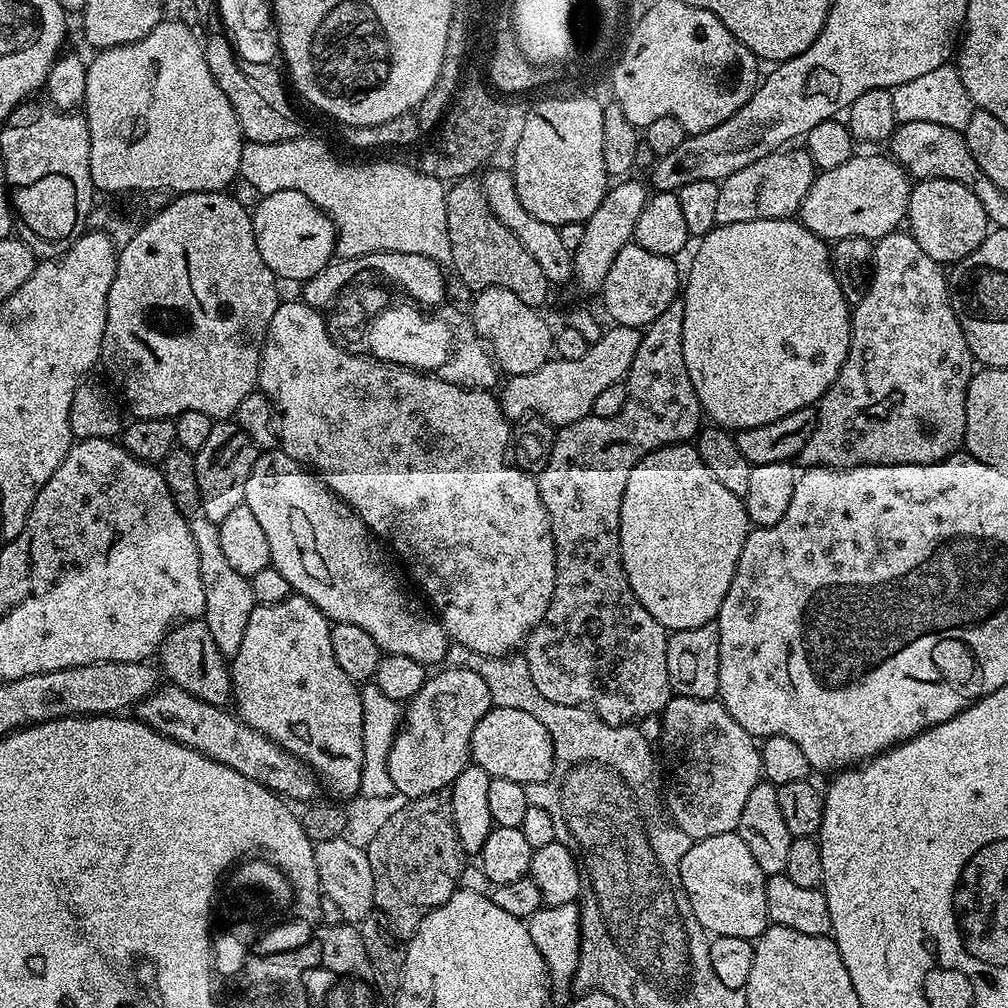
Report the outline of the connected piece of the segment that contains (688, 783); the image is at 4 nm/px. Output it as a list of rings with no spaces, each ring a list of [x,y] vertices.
[[[673,695],[672,701],[664,707],[661,715],[661,738],[658,748],[664,751],[664,764],[668,767],[668,808],[666,804],[666,812],[672,815],[671,823],[680,831],[685,832],[693,842],[702,838],[714,838],[714,834],[726,834],[739,829],[740,819],[742,818],[742,809],[746,807],[746,798],[750,798],[750,790],[754,790],[756,784],[761,783],[762,773],[760,770],[760,749],[757,741],[746,730],[742,730],[742,726],[738,726],[738,722],[734,722],[734,718],[730,718],[730,714],[724,709],[724,705],[719,699],[703,700],[702,698],[686,698],[685,696]]]

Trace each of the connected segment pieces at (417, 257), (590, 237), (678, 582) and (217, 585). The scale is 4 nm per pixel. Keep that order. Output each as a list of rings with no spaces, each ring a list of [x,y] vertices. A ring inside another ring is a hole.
[[[371,252],[365,256],[355,256],[349,260],[343,258],[333,259],[318,274],[314,274],[309,280],[303,281],[302,299],[305,304],[312,308],[321,310],[327,309],[327,304],[355,278],[359,272],[373,272],[376,276],[381,276],[384,280],[389,280],[392,284],[397,284],[405,292],[407,299],[413,305],[424,310],[436,308],[444,300],[448,288],[444,285],[442,266],[422,254],[402,254],[401,252]]]
[[[624,178],[613,183],[602,198],[602,206],[598,206],[598,210],[594,210],[594,214],[590,214],[590,218],[583,223],[582,243],[572,253],[572,280],[584,292],[599,293],[603,289],[606,274],[610,274],[610,265],[614,263],[618,250],[632,240],[638,214],[650,195],[646,184],[644,189],[642,181],[632,179]]]
[[[691,443],[671,444],[646,454],[626,478],[620,507],[620,561],[638,602],[642,602],[666,630],[681,632],[711,624],[719,617],[749,531],[750,521],[743,499],[730,494],[730,490],[710,474],[706,462],[702,462]]]
[[[202,514],[189,519],[190,534],[194,534],[194,542],[198,546],[198,570],[202,578],[202,586],[206,590],[206,606],[203,620],[210,626],[210,634],[214,634],[214,642],[218,642],[218,650],[225,658],[238,654],[238,646],[242,646],[242,638],[246,638],[246,622],[250,622],[250,614],[257,602],[252,593],[249,577],[238,574],[234,566],[230,566],[226,554],[222,550],[222,542],[218,538],[219,524],[210,522]]]

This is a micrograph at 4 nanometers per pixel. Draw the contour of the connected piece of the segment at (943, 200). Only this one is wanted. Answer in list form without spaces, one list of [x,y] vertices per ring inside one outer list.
[[[949,180],[913,183],[906,224],[918,246],[922,246],[922,250],[941,266],[956,264],[978,250],[990,231],[990,221],[986,210],[982,210],[982,202],[978,202],[978,198],[966,186]]]

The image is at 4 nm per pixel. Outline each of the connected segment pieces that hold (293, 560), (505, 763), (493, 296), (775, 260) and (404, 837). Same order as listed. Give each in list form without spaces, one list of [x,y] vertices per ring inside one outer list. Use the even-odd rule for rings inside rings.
[[[282,450],[261,451],[254,462],[254,470],[250,470],[250,482],[246,482],[246,494],[244,495],[243,503],[254,513],[254,518],[258,518],[258,522],[262,525],[262,530],[266,534],[266,542],[270,542],[271,567],[276,568],[278,574],[282,574],[282,578],[286,578],[286,582],[290,582],[295,595],[305,596],[307,600],[314,602],[314,606],[318,606],[318,610],[322,610],[322,614],[327,616],[329,621],[337,624],[358,626],[360,629],[366,630],[366,634],[370,634],[370,638],[374,638],[374,642],[378,642],[381,653],[402,654],[405,658],[414,658],[414,662],[425,666],[433,666],[432,664],[440,663],[440,665],[443,665],[447,661],[450,641],[439,619],[435,615],[428,616],[429,609],[423,603],[420,605],[408,593],[408,588],[400,581],[399,574],[384,561],[384,552],[380,549],[382,547],[381,541],[372,535],[371,530],[365,526],[359,514],[346,501],[340,499],[335,492],[328,489],[328,485],[320,479],[317,473],[309,470],[307,467],[301,466],[297,460],[290,458]]]
[[[493,706],[482,722],[474,726],[471,759],[491,777],[510,778],[510,782],[527,786],[541,784],[552,777],[556,755],[546,726],[542,726],[534,714]]]
[[[502,286],[479,289],[475,296],[476,301],[473,302],[470,312],[471,322],[476,327],[478,335],[486,341],[501,373],[509,377],[530,374],[549,361],[554,352],[554,332],[553,329],[548,329],[547,322],[539,316],[541,313],[537,309],[526,306],[526,302],[522,302],[522,298],[514,294],[514,290],[506,290]]]
[[[799,219],[787,220],[755,220],[754,222],[734,222],[721,224],[703,236],[692,256],[692,265],[686,268],[686,279],[682,284],[684,301],[684,321],[682,322],[682,354],[686,356],[686,370],[690,374],[690,382],[694,382],[694,394],[698,394],[698,402],[703,415],[708,416],[713,425],[725,430],[757,428],[770,422],[778,422],[778,418],[786,418],[786,414],[794,414],[794,410],[813,407],[826,394],[826,390],[838,378],[842,370],[842,362],[846,362],[848,347],[852,341],[852,313],[847,298],[838,286],[838,278],[832,269],[832,254],[829,245],[819,240],[814,233],[806,230]],[[713,344],[720,348],[720,356],[694,356],[699,348],[708,348]]]
[[[431,792],[408,804],[394,814],[366,849],[370,870],[374,874],[374,902],[376,908],[390,922],[401,938],[411,938],[418,926],[442,902],[446,902],[461,887],[460,875],[464,872],[466,853],[452,817],[452,802],[444,792]]]

